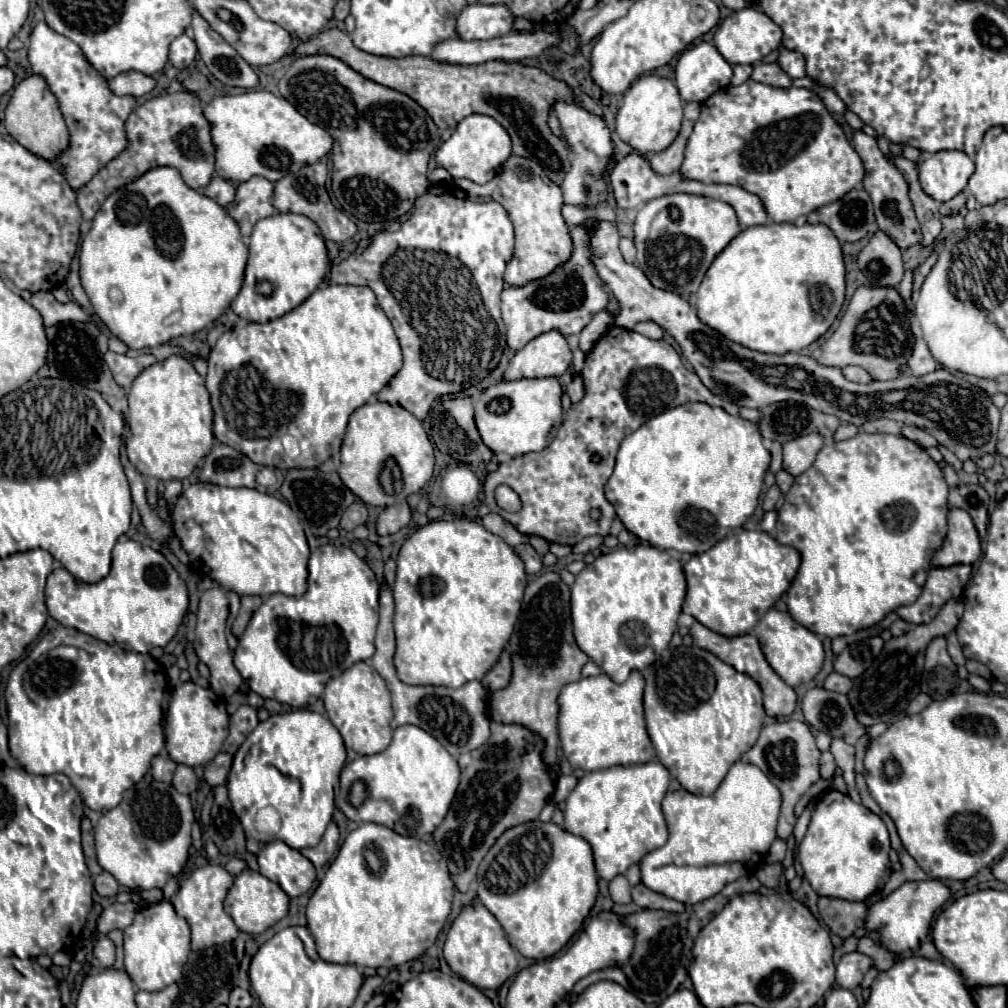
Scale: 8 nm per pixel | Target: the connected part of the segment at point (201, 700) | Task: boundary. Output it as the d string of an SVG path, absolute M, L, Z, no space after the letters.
M183 682L173 690L167 718L165 718L165 738L167 752L177 764L185 766L207 766L221 750L227 738L227 710L225 700L221 700L209 688L197 686L193 682Z

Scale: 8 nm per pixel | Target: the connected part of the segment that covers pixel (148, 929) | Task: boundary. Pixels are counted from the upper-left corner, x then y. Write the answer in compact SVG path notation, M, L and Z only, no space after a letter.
M169 902L141 908L125 934L125 970L139 990L155 992L179 980L189 958L189 924L175 914Z

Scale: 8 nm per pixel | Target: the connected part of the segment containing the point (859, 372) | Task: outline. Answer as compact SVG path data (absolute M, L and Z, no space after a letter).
M845 366L841 372L843 372L843 376L845 376L847 380L851 380L851 382L863 382L863 384L871 382L869 374L867 374L863 368L859 368L859 366Z

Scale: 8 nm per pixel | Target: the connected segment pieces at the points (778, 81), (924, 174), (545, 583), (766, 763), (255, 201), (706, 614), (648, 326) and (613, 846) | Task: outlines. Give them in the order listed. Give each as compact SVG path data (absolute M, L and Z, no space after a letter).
M773 62L773 64L755 64L751 78L755 82L763 82L763 84L769 84L769 86L779 86L779 88L791 86L791 78L783 72L783 68L777 62Z
M941 150L927 154L919 162L921 188L937 202L947 202L957 196L973 172L973 160L961 150Z
M549 570L529 582L523 598L523 618L519 618L507 646L513 658L513 678L507 688L491 692L489 696L491 720L503 724L517 722L533 728L533 732L545 740L545 760L549 760L549 764L555 764L557 760L559 692L565 684L581 678L581 668L589 660L589 656L575 644L571 632L569 598L569 586L555 570Z
M783 720L773 722L769 726L763 726L757 744L743 754L741 760L755 764L765 772L765 776L781 790L783 794L783 806L781 816L777 824L777 836L787 842L793 836L793 826L797 822L795 816L795 804L809 792L809 788L821 778L819 776L819 748L815 744L815 736L811 734L809 726L797 720Z
M253 176L251 180L237 186L237 196L233 204L227 206L227 212L239 224L243 238L249 238L257 220L275 214L273 190L273 182L263 176Z
M737 528L709 552L693 556L685 564L687 598L683 602L683 612L717 634L747 634L789 590L799 564L801 556L793 546L783 546L761 530Z
M641 322L641 324L637 324L637 328L633 328L635 332L639 332L639 334L643 334L643 336L649 336L649 338L661 338L663 336L663 330L657 326L657 324L653 324L653 322Z
M659 762L587 772L577 782L565 800L565 830L591 844L597 874L603 880L625 874L631 864L639 862L647 852L661 848L667 842L667 824L661 812L667 788L669 772Z

